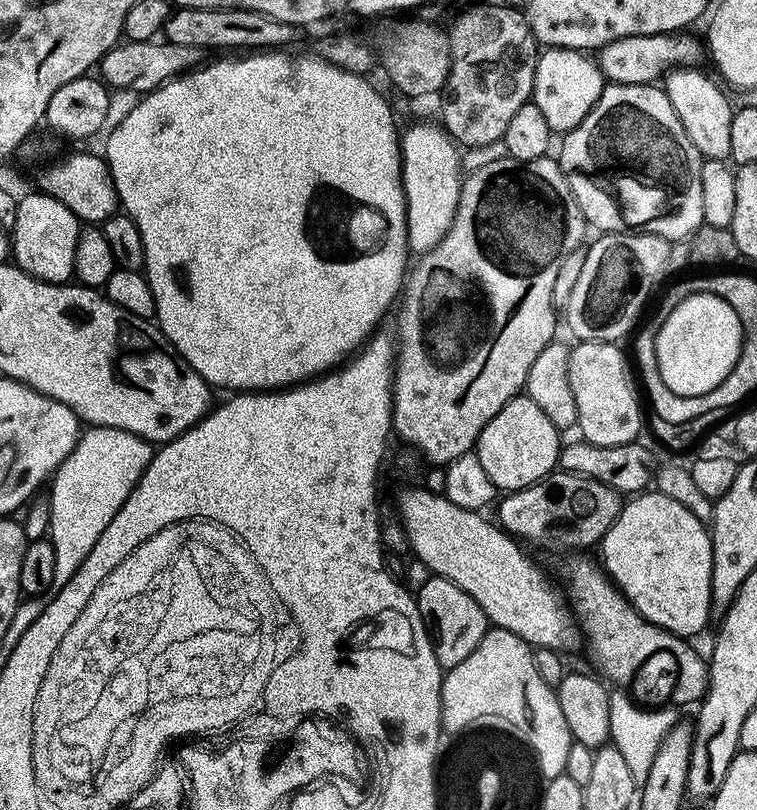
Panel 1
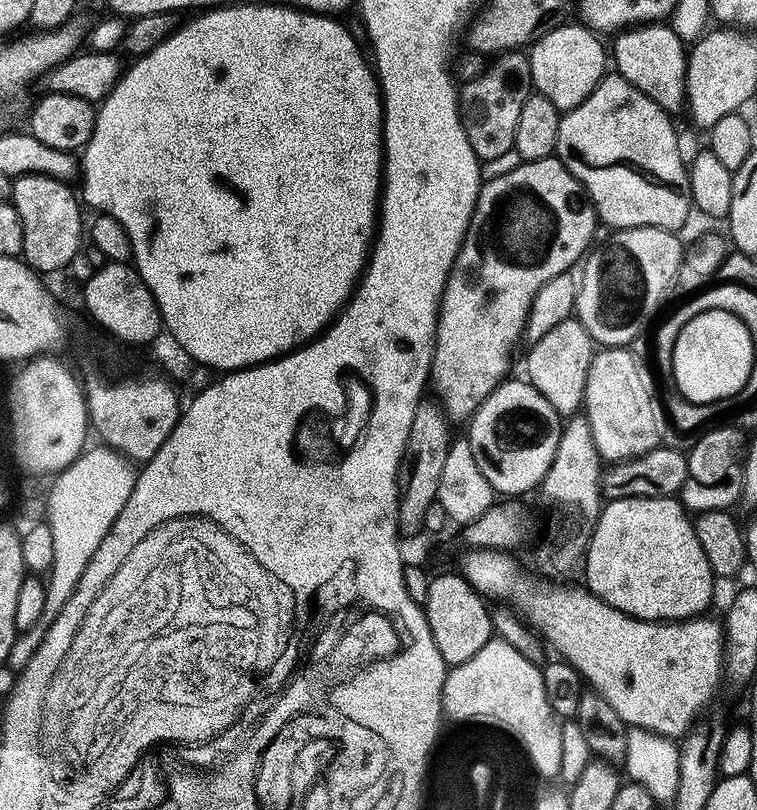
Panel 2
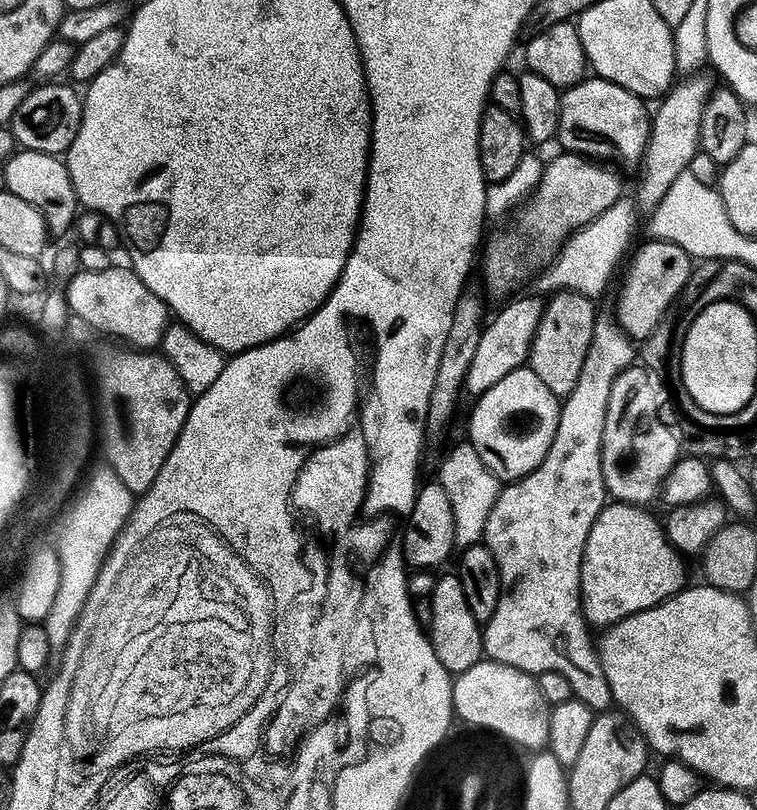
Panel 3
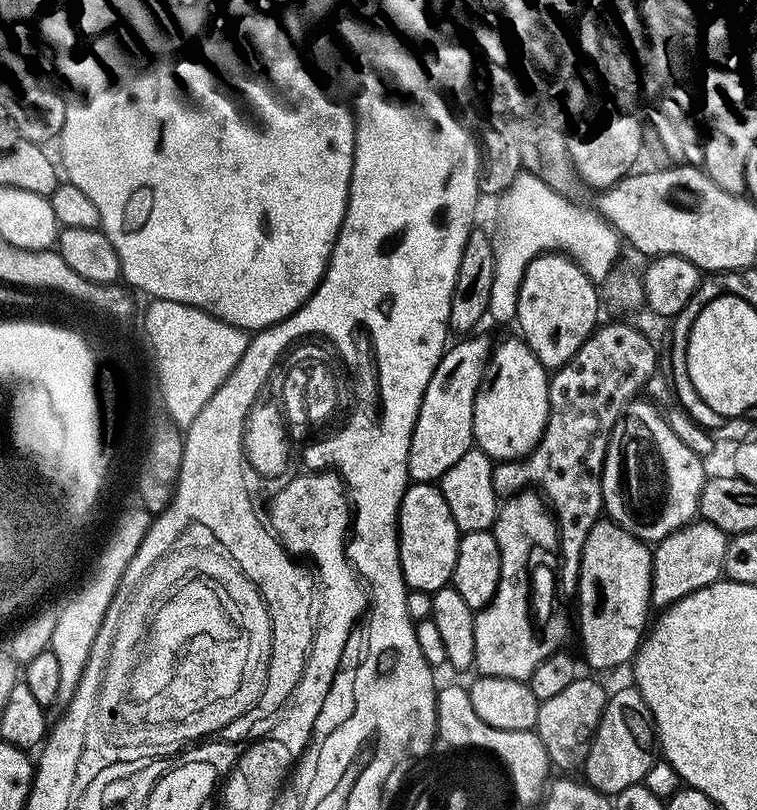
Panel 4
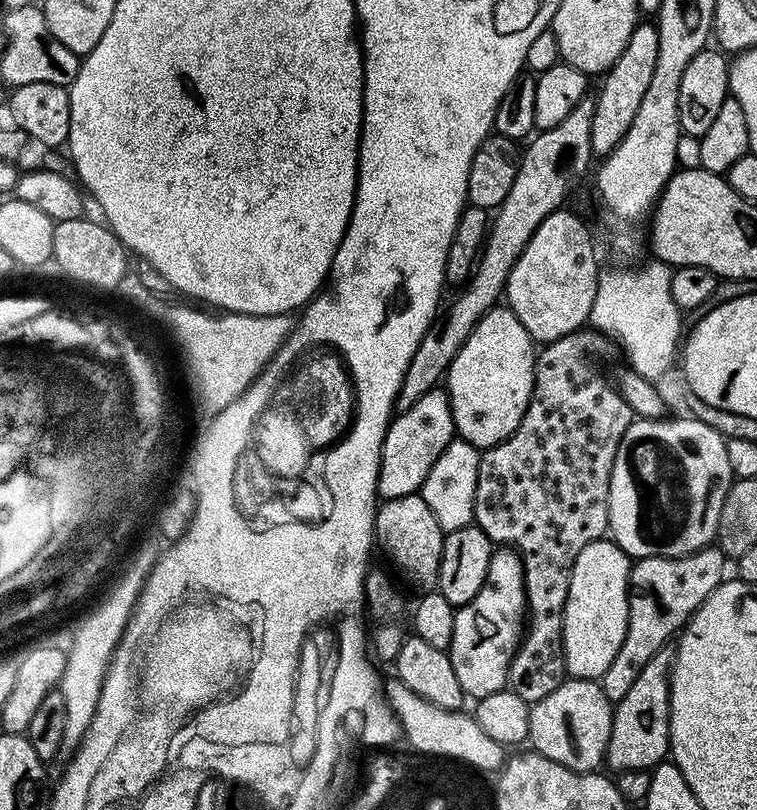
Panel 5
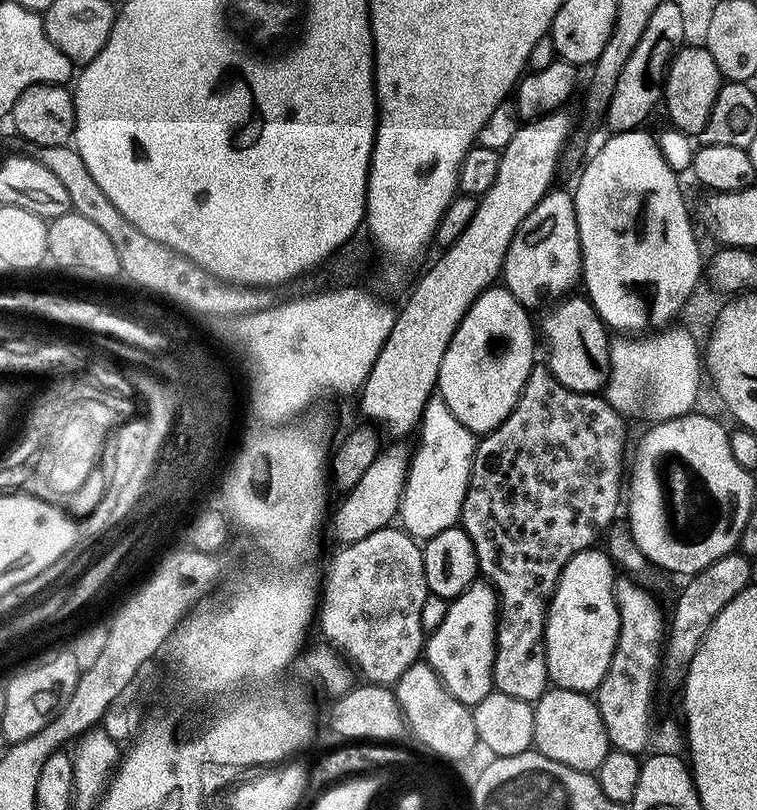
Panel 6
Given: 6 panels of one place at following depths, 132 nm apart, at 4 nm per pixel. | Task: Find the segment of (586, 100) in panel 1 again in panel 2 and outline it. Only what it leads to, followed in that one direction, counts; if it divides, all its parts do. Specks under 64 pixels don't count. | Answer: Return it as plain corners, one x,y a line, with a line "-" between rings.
565,22
549,32
543,33
531,45
527,53
532,71
532,86
539,95
550,98
554,106
561,113
569,112
574,106
586,102
590,94
600,85
606,75
604,56
606,60
606,44
591,28
584,27
583,23

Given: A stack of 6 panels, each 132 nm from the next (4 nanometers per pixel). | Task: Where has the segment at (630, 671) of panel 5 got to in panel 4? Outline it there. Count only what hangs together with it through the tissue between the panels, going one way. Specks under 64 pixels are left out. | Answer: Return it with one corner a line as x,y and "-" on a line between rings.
707,522
685,524
655,545
652,552
653,605
667,606
686,598
691,592
710,586
724,576
724,558
729,537
718,526

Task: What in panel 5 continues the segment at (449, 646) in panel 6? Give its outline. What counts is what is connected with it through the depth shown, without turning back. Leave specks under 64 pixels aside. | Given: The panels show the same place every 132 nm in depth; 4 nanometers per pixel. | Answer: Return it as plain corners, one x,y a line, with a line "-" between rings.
497,547
490,558
488,580
482,586
482,590
478,590
478,594
469,604
462,604
456,608
450,655
454,674
458,674
458,682
469,697
489,696
507,685
508,665
514,652
513,646
521,643
520,627
523,626
524,620
526,621
523,607
508,612
508,604
525,603
523,575
523,559
511,547

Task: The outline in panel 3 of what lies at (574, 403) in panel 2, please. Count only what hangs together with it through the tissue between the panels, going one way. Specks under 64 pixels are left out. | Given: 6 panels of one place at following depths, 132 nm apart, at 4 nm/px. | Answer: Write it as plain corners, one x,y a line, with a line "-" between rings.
560,290
552,298
544,305
540,325
532,339
530,367
542,382
546,382
546,386
550,386
556,397
563,398
574,390
578,374
582,374
582,362
592,341
592,325
596,322
598,309
589,297
580,292

